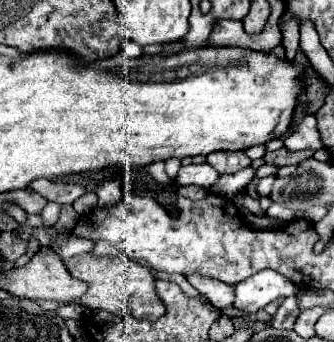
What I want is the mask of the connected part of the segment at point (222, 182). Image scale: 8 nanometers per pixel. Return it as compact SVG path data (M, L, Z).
M251 166L245 168L245 170L241 170L241 172L229 174L229 176L221 176L211 192L219 194L223 198L233 198L239 190L243 190L251 182L253 176L255 176L255 170Z

